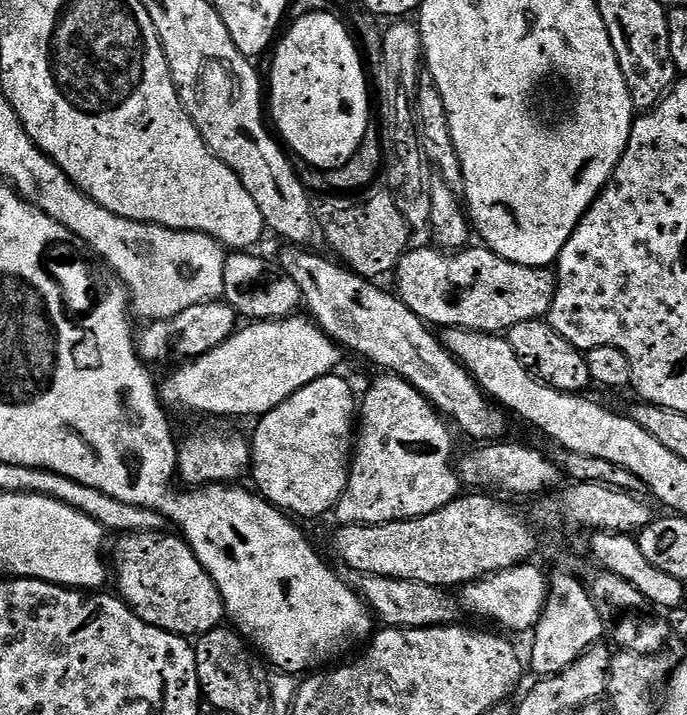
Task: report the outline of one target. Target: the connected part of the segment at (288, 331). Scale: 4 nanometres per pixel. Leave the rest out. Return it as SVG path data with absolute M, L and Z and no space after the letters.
M293 314L282 320L266 320L263 322L252 322L247 326L249 328L241 327L238 331L233 333L230 339L218 346L214 350L210 350L206 354L189 359L172 377L168 380L168 398L166 400L169 405L173 404L176 408L189 408L192 412L205 412L208 416L253 416L259 418L265 416L270 410L274 410L274 406L278 406L282 402L286 402L286 398L290 398L298 390L302 390L302 386L306 386L310 382L314 382L323 376L331 376L337 371L336 368L340 364L340 353L342 348L335 340L332 339L320 326L309 318L307 315Z

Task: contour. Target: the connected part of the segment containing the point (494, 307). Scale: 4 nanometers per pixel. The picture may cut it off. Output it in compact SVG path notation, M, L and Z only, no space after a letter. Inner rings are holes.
M487 246L472 247L455 252L445 252L435 247L409 249L399 260L394 273L397 296L421 320L436 328L454 327L471 332L500 334L507 332L518 322L539 320L547 315L556 293L556 275L549 267L524 267L502 258Z

